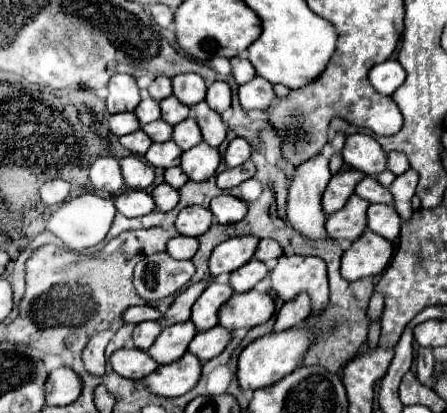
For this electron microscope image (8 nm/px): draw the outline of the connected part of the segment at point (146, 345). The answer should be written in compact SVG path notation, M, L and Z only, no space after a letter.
M142 321L136 325L134 329L134 335L132 335L132 343L142 349L142 351L148 351L152 347L152 343L156 341L156 337L160 335L162 331L162 325L160 321Z

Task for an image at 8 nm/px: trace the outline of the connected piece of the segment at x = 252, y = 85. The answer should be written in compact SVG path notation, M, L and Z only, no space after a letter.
M254 77L252 81L244 83L240 87L240 91L238 91L238 97L240 97L240 105L246 111L252 111L252 109L268 111L270 105L272 105L272 101L276 99L272 83L266 81L264 77Z

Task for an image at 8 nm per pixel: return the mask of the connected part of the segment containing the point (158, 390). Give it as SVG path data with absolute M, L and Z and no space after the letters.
M188 351L178 361L160 365L144 381L152 389L152 393L160 397L180 397L198 383L200 373L202 373L200 359Z

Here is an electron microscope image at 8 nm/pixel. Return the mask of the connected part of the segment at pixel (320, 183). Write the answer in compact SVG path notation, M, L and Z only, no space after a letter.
M318 153L310 161L304 161L302 165L296 167L296 173L294 173L290 189L288 189L288 219L294 229L298 229L302 235L306 235L310 239L326 237L326 231L324 231L326 217L322 213L320 199L322 199L322 191L326 189L330 177L332 177L332 173L328 169L328 159L322 153Z

